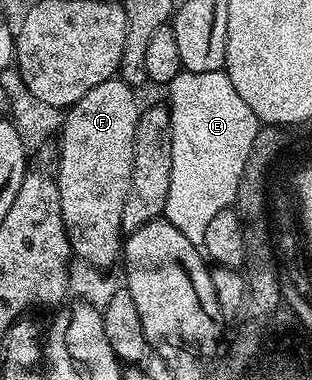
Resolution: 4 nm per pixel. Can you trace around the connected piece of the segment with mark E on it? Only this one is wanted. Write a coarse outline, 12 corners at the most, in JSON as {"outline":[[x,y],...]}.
{"outline":[[223,71],[169,92],[163,217],[202,246],[261,122]]}

